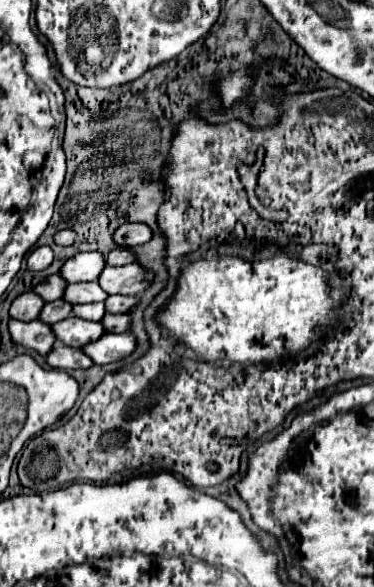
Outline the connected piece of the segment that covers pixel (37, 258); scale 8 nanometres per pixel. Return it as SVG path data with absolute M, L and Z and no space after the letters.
M43 245L43 247L37 247L37 249L33 249L29 253L27 267L31 271L43 271L43 269L47 269L51 265L51 261L53 261L53 251L47 245Z

